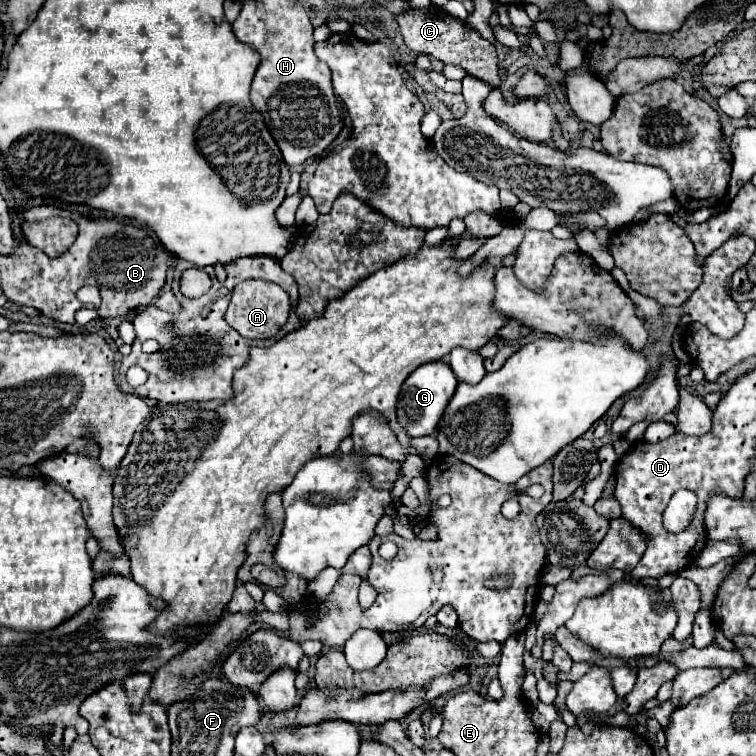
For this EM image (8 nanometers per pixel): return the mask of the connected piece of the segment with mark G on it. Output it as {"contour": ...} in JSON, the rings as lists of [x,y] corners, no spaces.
{"contour":[[[433,360],[433,362],[421,364],[415,372],[411,372],[411,376],[403,382],[403,388],[399,394],[399,404],[397,404],[399,424],[407,430],[407,434],[411,438],[427,436],[427,434],[435,432],[435,426],[437,426],[439,418],[443,416],[443,410],[445,410],[447,402],[451,400],[451,394],[455,392],[457,384],[459,382],[455,378],[451,366],[443,360]]]}

